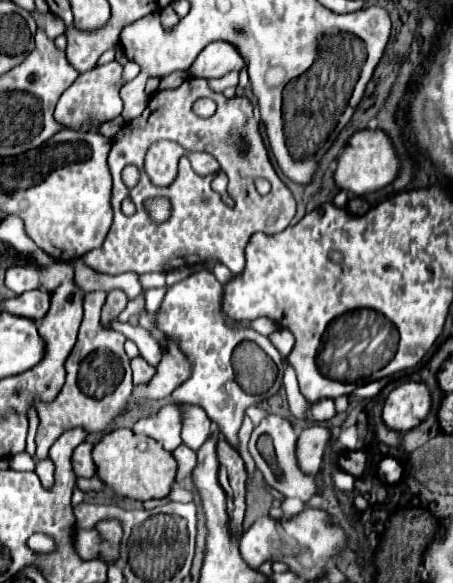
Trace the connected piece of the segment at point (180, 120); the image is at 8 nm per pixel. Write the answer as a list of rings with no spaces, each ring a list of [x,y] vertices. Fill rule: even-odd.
[[[189,77],[177,89],[165,89],[153,93],[149,99],[147,109],[141,117],[125,123],[125,127],[117,133],[109,153],[109,171],[113,175],[113,211],[115,219],[109,229],[105,243],[99,249],[93,249],[83,255],[83,261],[91,269],[99,269],[107,275],[121,275],[127,271],[145,275],[153,271],[169,271],[179,267],[193,267],[207,259],[217,257],[223,265],[227,265],[235,275],[243,273],[245,269],[245,245],[249,243],[253,233],[275,235],[281,233],[295,215],[295,199],[285,183],[277,177],[267,149],[261,139],[259,123],[253,117],[253,107],[245,97],[231,97],[225,99],[223,95],[209,89],[207,79]],[[201,97],[209,97],[217,103],[217,113],[203,119],[193,113],[193,103]],[[167,139],[179,143],[185,151],[205,151],[211,153],[217,161],[221,171],[227,173],[229,185],[225,195],[215,193],[211,189],[211,181],[217,173],[211,175],[197,175],[191,167],[187,155],[179,161],[179,173],[175,181],[167,187],[159,187],[151,183],[145,173],[145,153],[149,145]],[[239,145],[245,145],[239,147]],[[125,165],[137,165],[141,179],[137,187],[129,189],[121,181],[121,171]],[[265,177],[271,181],[271,191],[261,197],[255,191],[253,179]],[[149,197],[169,197],[173,205],[173,215],[163,225],[153,225],[143,211],[143,201]],[[123,199],[131,199],[137,207],[135,215],[127,217],[121,211]]]

